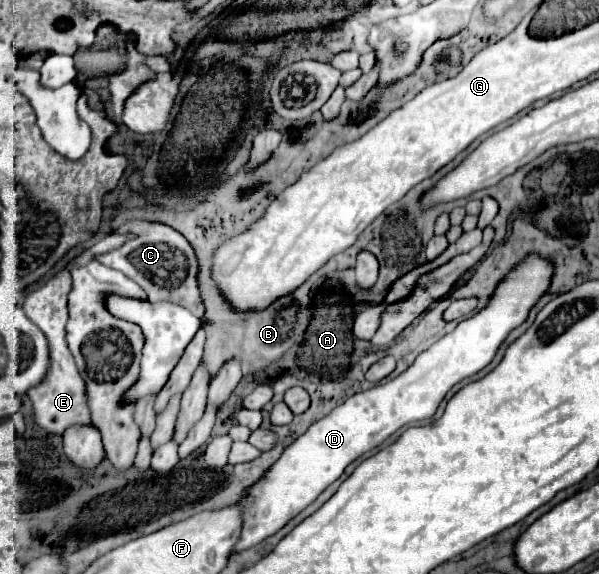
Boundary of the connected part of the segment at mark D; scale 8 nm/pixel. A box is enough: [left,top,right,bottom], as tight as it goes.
[235,252,553,552]

